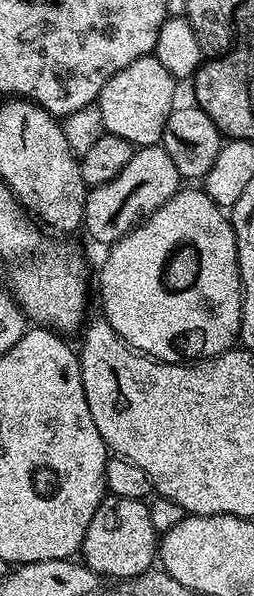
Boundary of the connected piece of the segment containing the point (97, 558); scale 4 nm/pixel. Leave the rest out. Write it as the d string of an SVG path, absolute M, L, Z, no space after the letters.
M109 494L102 498L79 551L80 561L85 563L102 579L126 580L147 573L159 554L159 535L151 528L148 505L142 500L131 500Z

